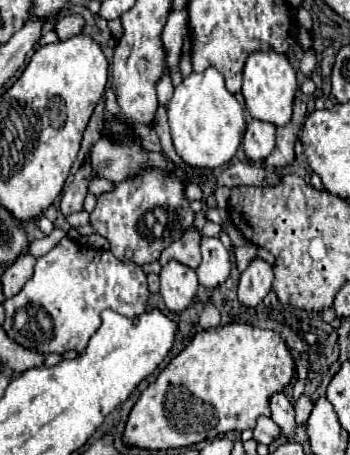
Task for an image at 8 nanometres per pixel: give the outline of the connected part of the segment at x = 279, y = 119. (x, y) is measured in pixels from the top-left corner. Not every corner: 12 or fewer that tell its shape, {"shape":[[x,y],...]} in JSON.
{"shape":[[252,53],[242,95],[254,119],[284,127],[298,91],[286,55]]}

